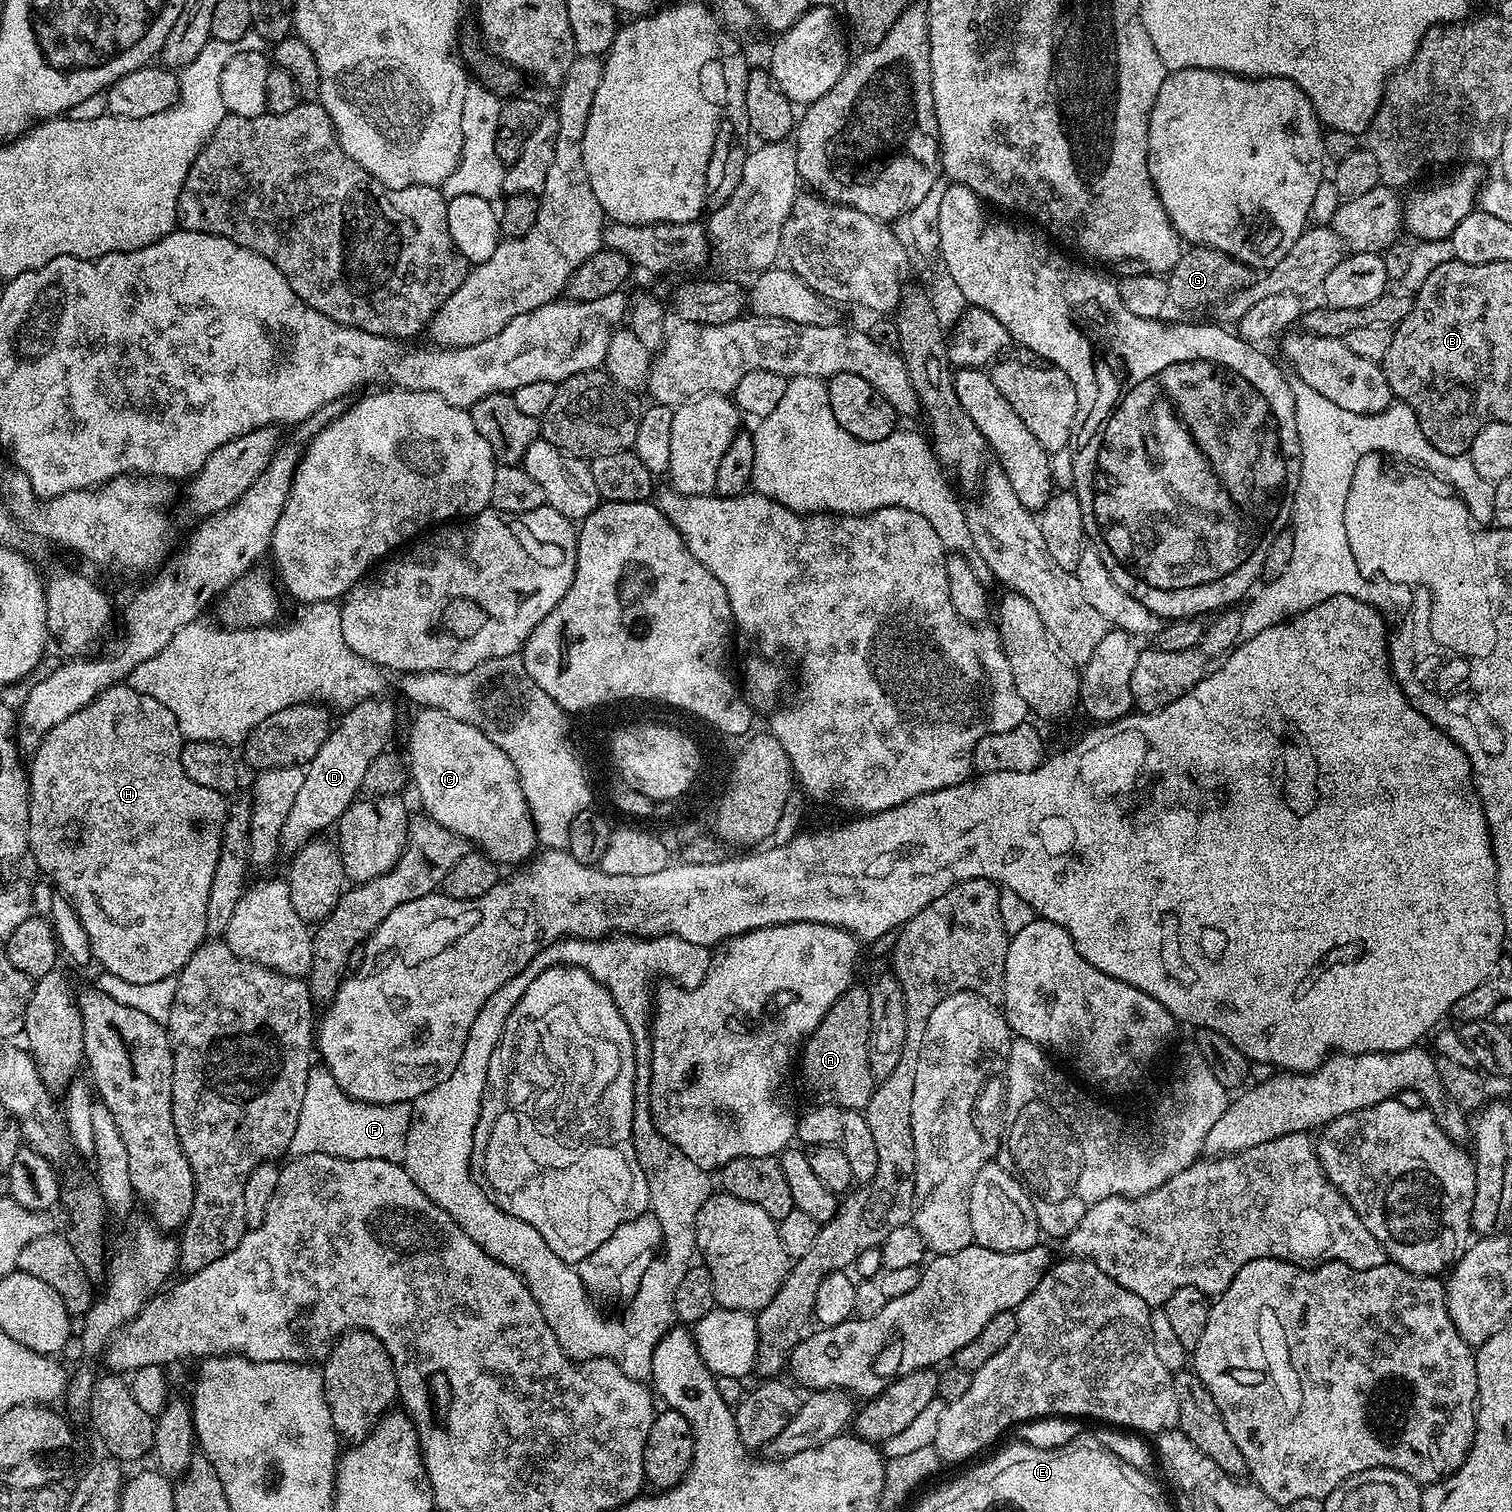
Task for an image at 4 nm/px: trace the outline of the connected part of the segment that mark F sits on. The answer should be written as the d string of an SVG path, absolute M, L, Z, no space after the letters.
M314 1066L306 1078L306 1094L302 1097L302 1114L294 1129L291 1151L296 1156L330 1154L347 1160L378 1158L395 1164L404 1163L406 1134L412 1121L412 1104L373 1104L354 1100L338 1086L328 1068Z

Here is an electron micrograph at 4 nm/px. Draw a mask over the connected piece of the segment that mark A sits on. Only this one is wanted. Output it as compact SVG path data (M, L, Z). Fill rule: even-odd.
M853 986L845 990L822 1022L805 1039L798 1056L798 1068L808 1088L821 1104L835 1104L841 1110L867 1109L874 1091L870 1070L870 992L867 987Z

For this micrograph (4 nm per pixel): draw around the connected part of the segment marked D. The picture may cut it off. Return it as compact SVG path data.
M385 698L363 700L343 713L335 721L331 734L322 742L318 754L304 768L302 787L294 798L294 806L286 814L286 822L280 830L279 847L294 854L313 839L323 828L337 823L340 815L361 795L366 778L366 766L380 752L389 747L392 723L396 720L396 708Z

